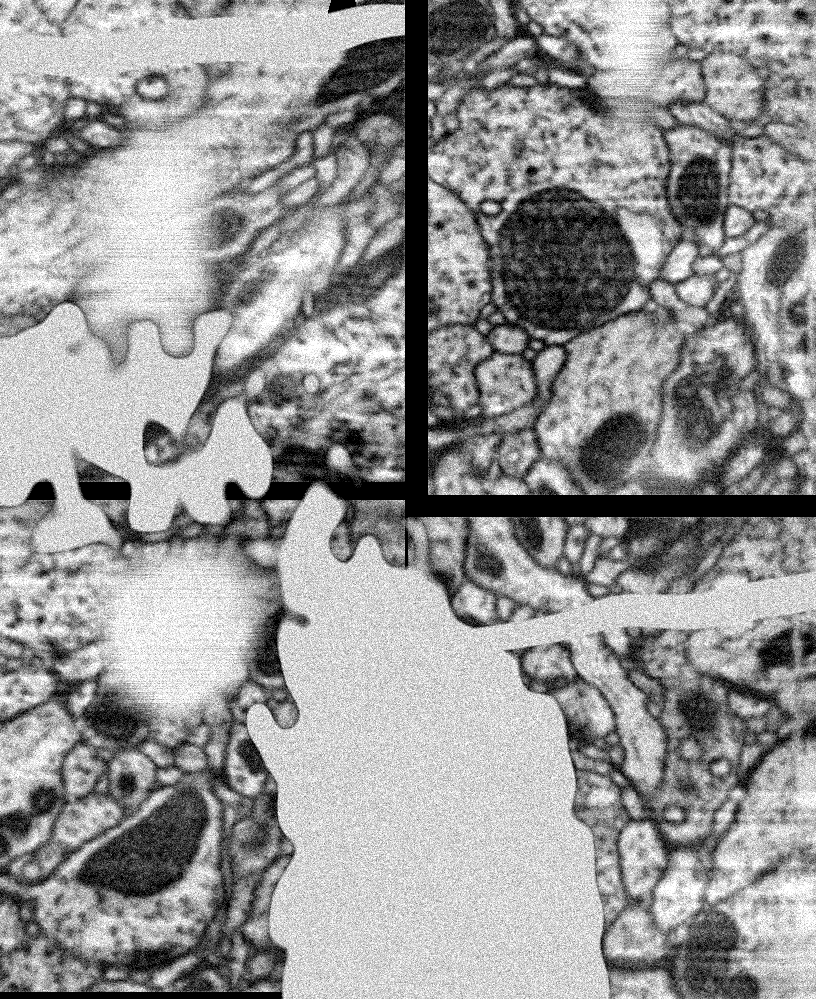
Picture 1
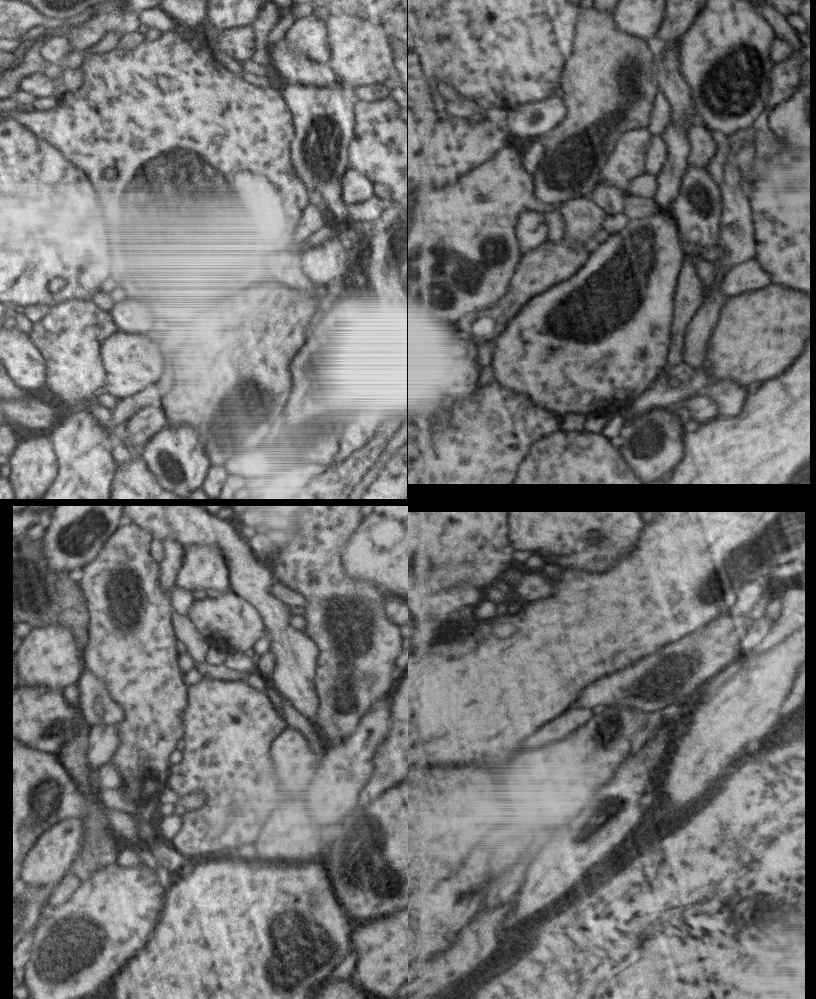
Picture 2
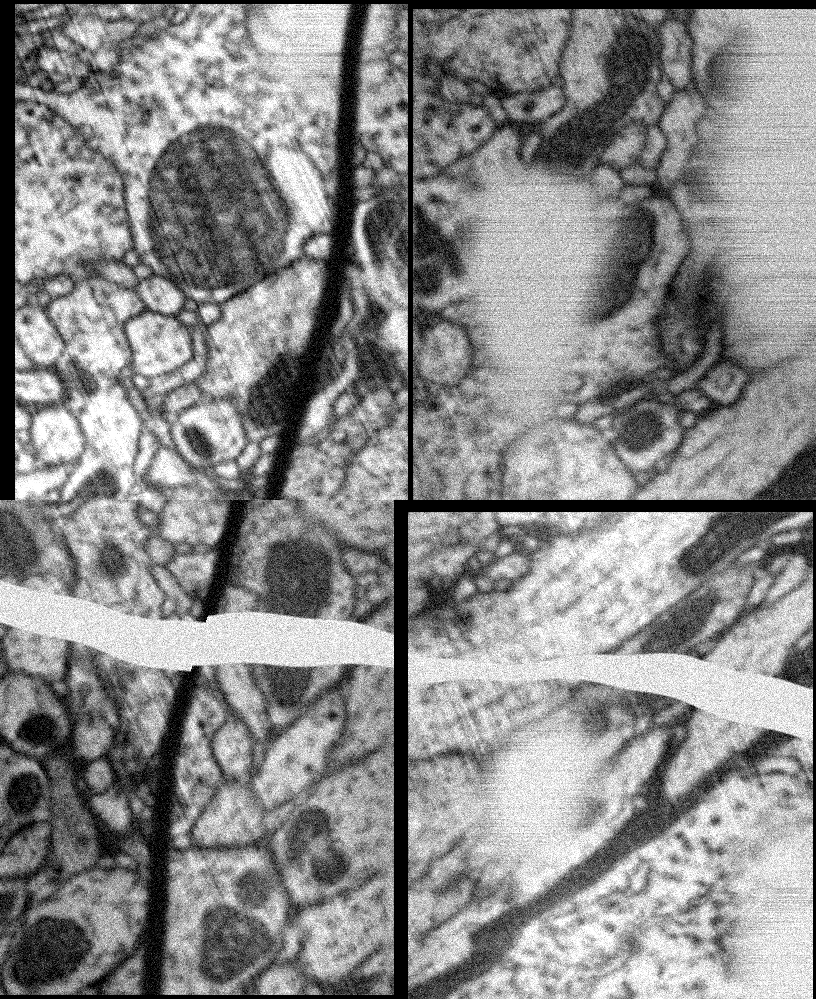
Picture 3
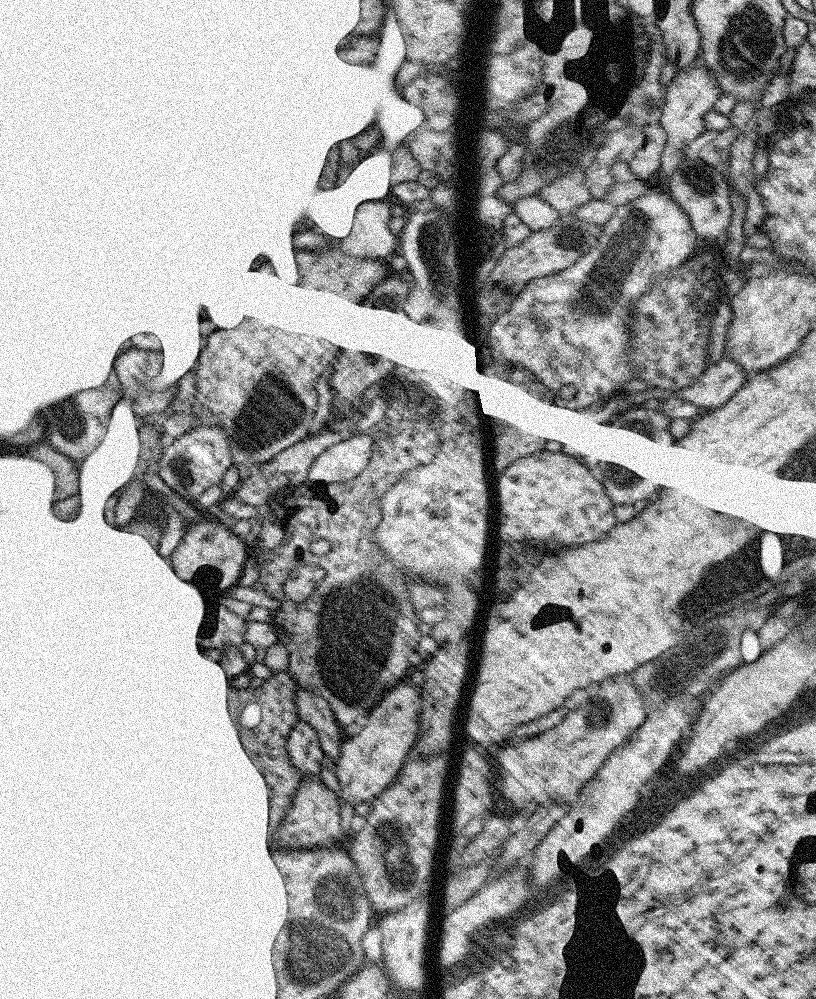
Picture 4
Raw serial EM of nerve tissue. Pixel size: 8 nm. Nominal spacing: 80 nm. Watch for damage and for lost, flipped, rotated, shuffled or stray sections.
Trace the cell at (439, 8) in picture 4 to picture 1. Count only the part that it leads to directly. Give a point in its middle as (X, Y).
(733, 87)

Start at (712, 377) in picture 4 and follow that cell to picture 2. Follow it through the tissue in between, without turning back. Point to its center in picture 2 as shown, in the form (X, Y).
(731, 397)

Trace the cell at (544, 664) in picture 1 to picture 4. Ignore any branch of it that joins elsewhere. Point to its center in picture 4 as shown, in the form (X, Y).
(208, 557)

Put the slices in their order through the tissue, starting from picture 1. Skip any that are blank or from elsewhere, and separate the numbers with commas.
1, 2, 3, 4

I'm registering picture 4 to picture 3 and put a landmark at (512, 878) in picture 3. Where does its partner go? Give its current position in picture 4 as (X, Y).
(516, 878)

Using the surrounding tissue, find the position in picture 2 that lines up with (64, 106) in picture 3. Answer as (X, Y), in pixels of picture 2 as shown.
(43, 128)

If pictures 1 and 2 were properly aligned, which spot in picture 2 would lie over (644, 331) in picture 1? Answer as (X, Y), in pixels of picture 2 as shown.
(264, 307)

